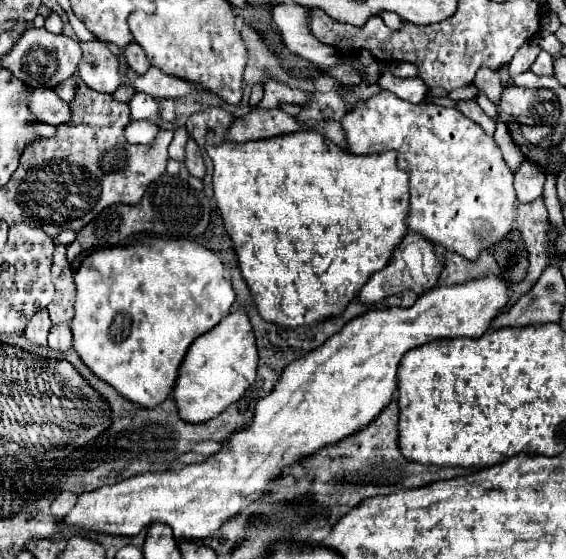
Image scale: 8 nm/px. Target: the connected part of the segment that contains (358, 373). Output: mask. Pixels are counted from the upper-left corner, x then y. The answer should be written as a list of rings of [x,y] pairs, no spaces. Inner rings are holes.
[[[494,274],[470,280],[456,286],[436,286],[424,296],[420,296],[410,308],[388,308],[388,310],[370,310],[350,320],[342,332],[326,340],[324,346],[312,350],[300,360],[294,360],[278,380],[276,388],[258,400],[254,420],[248,428],[234,432],[228,442],[222,444],[222,450],[210,456],[202,464],[184,466],[180,472],[152,474],[144,472],[132,476],[112,486],[102,486],[94,492],[78,496],[76,506],[68,516],[58,524],[62,530],[82,528],[92,532],[104,532],[110,536],[136,536],[142,528],[152,522],[168,524],[174,530],[176,540],[202,540],[224,522],[234,518],[240,510],[254,504],[280,474],[282,468],[300,462],[312,452],[336,444],[346,436],[352,436],[360,428],[368,426],[392,400],[398,388],[398,366],[402,356],[418,346],[434,342],[438,338],[480,338],[492,324],[492,320],[502,312],[508,302],[508,286]]]

